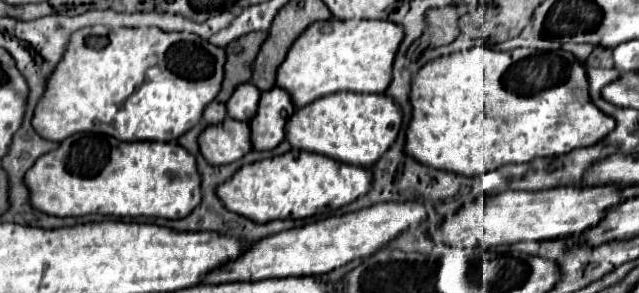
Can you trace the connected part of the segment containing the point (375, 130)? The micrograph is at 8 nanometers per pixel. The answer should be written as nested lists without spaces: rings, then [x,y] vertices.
[[[341,91],[319,97],[311,105],[297,109],[289,119],[289,125],[285,125],[285,139],[293,149],[321,153],[335,161],[369,169],[369,165],[373,165],[393,145],[399,127],[401,113],[391,97]]]

